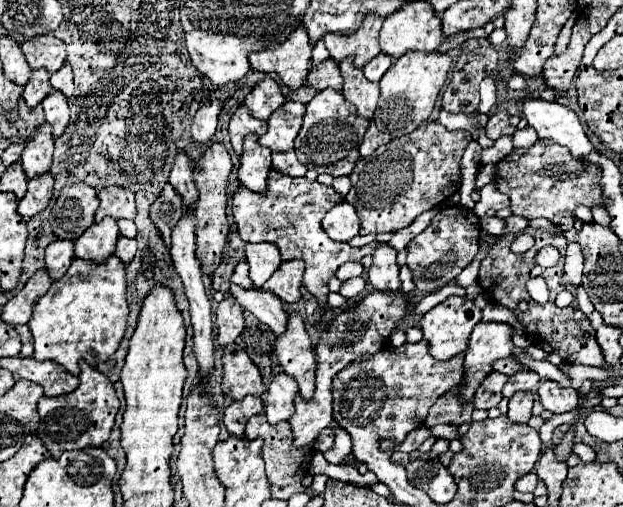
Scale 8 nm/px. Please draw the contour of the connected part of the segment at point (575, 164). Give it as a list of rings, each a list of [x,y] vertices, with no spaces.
[[[541,139],[529,149],[513,149],[497,161],[495,185],[501,193],[509,195],[513,215],[521,215],[525,219],[545,217],[563,227],[563,231],[573,229],[577,205],[585,205],[589,209],[607,205],[603,203],[603,193],[599,191],[599,167],[595,167],[595,163],[575,159],[567,147],[551,143],[549,139]]]

